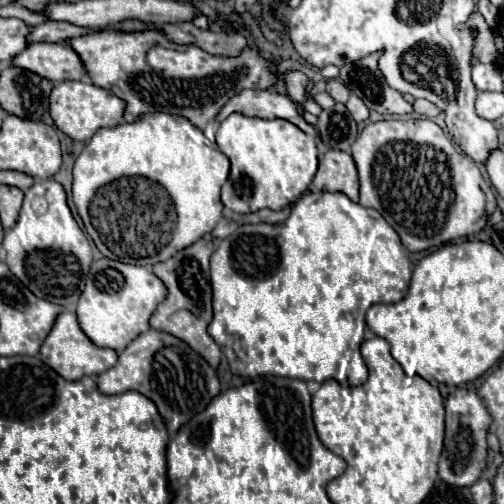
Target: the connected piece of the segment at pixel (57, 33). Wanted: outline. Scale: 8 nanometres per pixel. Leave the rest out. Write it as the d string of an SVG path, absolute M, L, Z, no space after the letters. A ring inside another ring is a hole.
M46 21L38 27L32 27L26 41L28 43L38 43L38 41L50 41L50 43L62 43L70 37L78 37L84 33L90 33L92 29L84 29L84 27L76 27L70 23L56 23L56 21Z

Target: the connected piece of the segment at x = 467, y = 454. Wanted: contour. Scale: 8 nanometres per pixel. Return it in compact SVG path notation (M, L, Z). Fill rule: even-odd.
M456 389L446 399L446 437L444 437L444 451L438 463L438 475L456 487L470 487L474 485L482 471L488 465L488 443L486 435L490 429L492 417L486 405L480 401L476 391L472 389Z

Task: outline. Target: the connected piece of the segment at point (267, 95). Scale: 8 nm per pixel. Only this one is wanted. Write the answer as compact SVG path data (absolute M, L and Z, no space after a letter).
M242 91L224 105L216 121L226 119L230 113L242 113L248 117L262 117L262 119L276 117L292 123L298 123L300 119L298 105L288 95L280 95L274 91Z

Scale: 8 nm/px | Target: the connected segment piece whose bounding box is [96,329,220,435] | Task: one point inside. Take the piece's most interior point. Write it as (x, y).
(157, 364)

